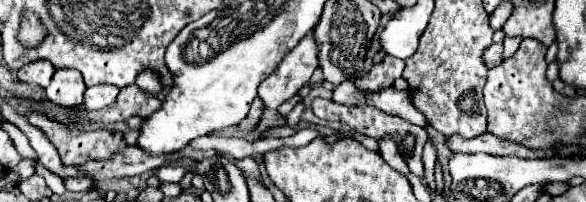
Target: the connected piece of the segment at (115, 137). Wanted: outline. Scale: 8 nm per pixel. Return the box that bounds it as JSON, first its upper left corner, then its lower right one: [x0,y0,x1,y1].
[25,111,127,165]

